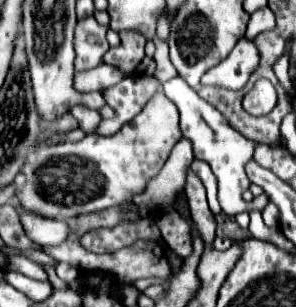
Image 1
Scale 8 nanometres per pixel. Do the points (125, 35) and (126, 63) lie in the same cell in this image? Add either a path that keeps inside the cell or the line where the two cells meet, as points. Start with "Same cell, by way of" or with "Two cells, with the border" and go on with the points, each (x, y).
Same cell, by way of (127, 56)

